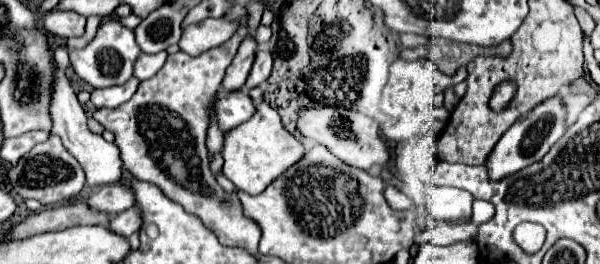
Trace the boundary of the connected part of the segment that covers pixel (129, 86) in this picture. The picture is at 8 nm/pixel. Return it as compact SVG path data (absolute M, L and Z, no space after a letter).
M130 78L126 84L120 86L112 86L104 89L93 89L92 104L96 108L110 108L114 109L124 104L128 98L132 98L132 94L136 92L136 88L140 86L140 80L138 78Z

